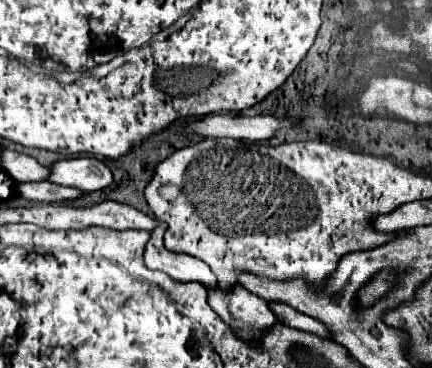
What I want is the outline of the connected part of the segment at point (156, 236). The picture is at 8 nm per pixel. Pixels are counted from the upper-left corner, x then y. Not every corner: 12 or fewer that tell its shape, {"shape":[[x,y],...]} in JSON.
{"shape":[[165,223],[153,229],[145,265],[179,283],[217,289],[203,261],[163,247]]}

